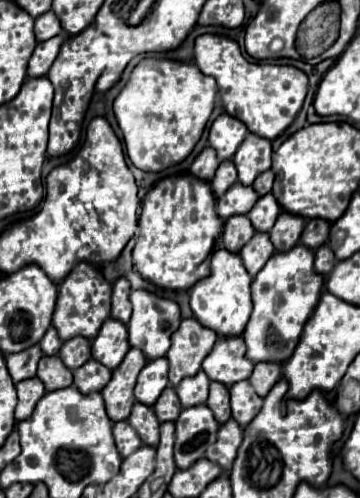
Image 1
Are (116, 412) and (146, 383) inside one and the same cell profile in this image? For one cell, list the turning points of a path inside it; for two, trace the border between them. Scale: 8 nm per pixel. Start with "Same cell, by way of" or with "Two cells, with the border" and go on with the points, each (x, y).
Two cells, with the border (136, 401), (134, 395), (136, 381), (139, 377), (139, 374), (141, 373), (141, 370), (143, 370), (145, 364), (147, 364), (148, 361)

